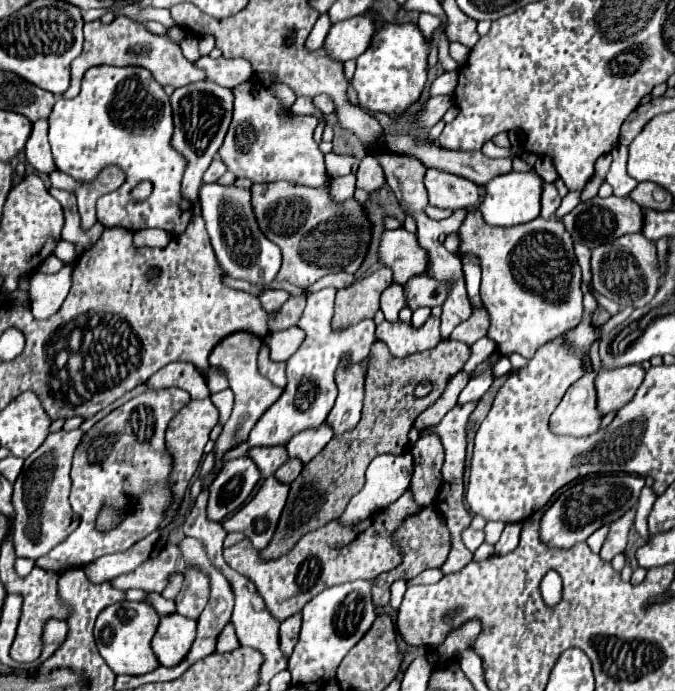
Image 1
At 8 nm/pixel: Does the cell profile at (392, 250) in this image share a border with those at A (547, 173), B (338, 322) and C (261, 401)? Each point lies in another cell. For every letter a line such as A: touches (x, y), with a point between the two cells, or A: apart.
A: apart
B: touches (389, 269)
C: apart

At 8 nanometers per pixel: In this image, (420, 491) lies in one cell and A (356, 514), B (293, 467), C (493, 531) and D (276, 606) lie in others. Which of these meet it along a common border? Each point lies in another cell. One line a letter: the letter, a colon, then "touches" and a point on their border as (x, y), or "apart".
A: touches (412, 469)
B: apart
C: apart
D: touches (412, 499)

